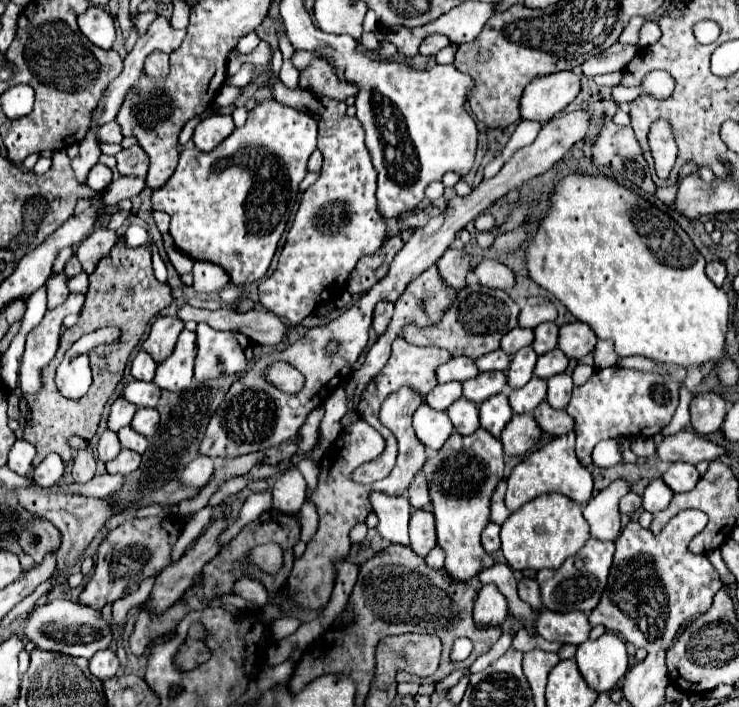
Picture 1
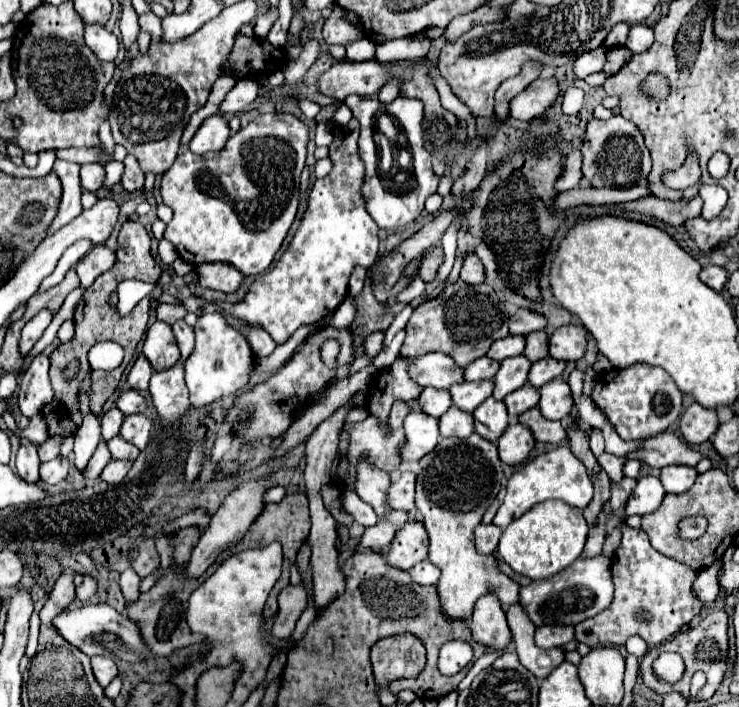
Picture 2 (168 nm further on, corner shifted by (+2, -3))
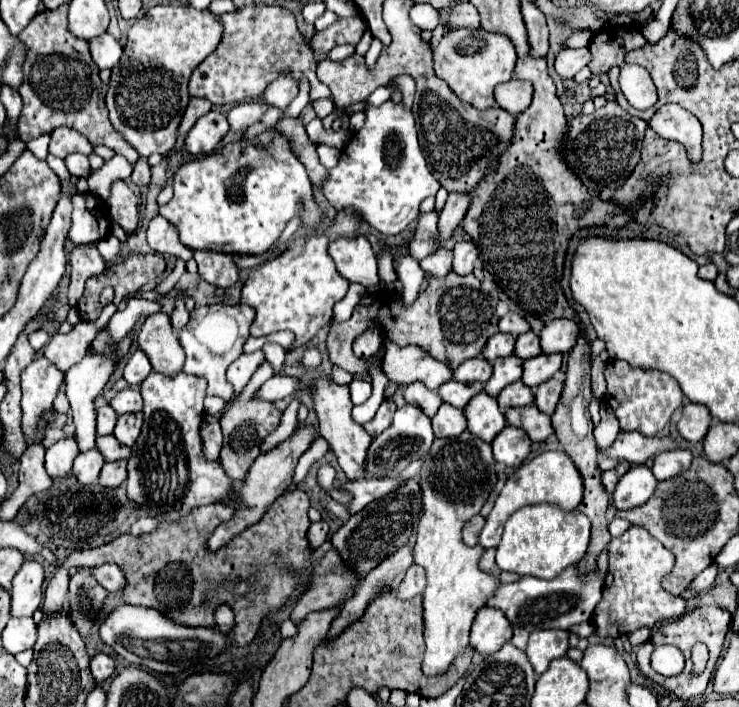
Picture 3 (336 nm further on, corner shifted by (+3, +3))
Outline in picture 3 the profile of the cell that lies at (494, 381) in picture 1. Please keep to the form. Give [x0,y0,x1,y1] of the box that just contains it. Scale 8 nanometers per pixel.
[438,380,484,408]

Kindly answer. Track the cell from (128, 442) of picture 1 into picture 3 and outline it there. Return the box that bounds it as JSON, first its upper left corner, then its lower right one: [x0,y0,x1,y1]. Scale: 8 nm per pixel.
[96,436,132,462]

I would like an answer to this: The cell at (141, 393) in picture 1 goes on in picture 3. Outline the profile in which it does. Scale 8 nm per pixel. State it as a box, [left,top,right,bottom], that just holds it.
[110,388,142,414]

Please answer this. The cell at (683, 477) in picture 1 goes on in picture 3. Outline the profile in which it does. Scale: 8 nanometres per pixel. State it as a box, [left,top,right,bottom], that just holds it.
[652,450,692,480]

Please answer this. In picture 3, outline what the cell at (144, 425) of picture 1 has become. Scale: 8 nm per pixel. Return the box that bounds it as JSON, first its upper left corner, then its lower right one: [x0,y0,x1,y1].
[114,412,142,446]

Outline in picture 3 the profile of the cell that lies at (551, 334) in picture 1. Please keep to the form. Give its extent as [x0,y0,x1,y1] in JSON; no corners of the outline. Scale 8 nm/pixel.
[514,330,542,360]

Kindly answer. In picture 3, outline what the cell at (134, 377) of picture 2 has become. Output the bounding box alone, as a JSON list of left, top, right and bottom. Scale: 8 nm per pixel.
[124,348,152,384]

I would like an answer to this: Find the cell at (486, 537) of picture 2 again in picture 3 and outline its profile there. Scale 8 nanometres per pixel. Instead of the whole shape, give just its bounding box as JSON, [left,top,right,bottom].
[462,514,486,546]

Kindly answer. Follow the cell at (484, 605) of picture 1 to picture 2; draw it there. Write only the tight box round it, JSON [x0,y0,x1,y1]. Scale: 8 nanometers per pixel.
[469,592,511,650]

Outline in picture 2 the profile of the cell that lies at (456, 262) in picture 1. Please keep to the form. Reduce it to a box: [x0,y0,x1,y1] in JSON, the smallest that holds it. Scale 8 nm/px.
[419,246,443,282]

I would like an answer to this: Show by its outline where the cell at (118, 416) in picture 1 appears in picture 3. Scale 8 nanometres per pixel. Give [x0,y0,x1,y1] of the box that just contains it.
[96,406,118,436]

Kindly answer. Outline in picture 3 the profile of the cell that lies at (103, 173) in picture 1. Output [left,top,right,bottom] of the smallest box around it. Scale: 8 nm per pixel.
[66,154,90,178]

